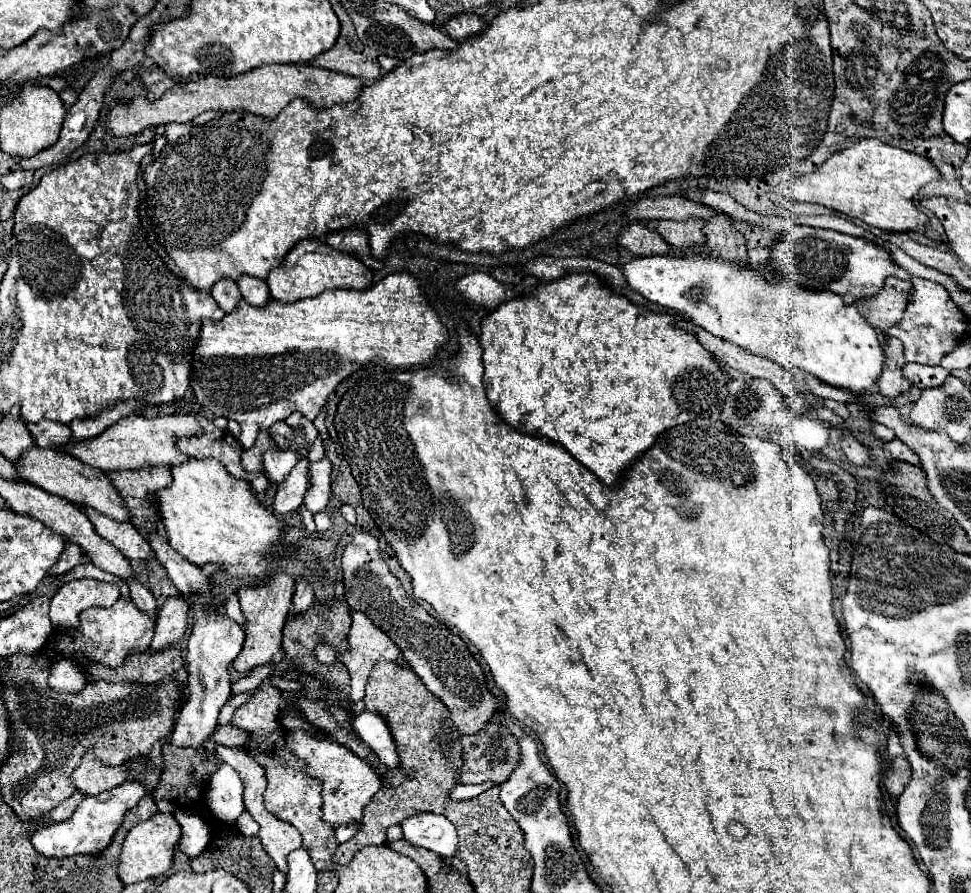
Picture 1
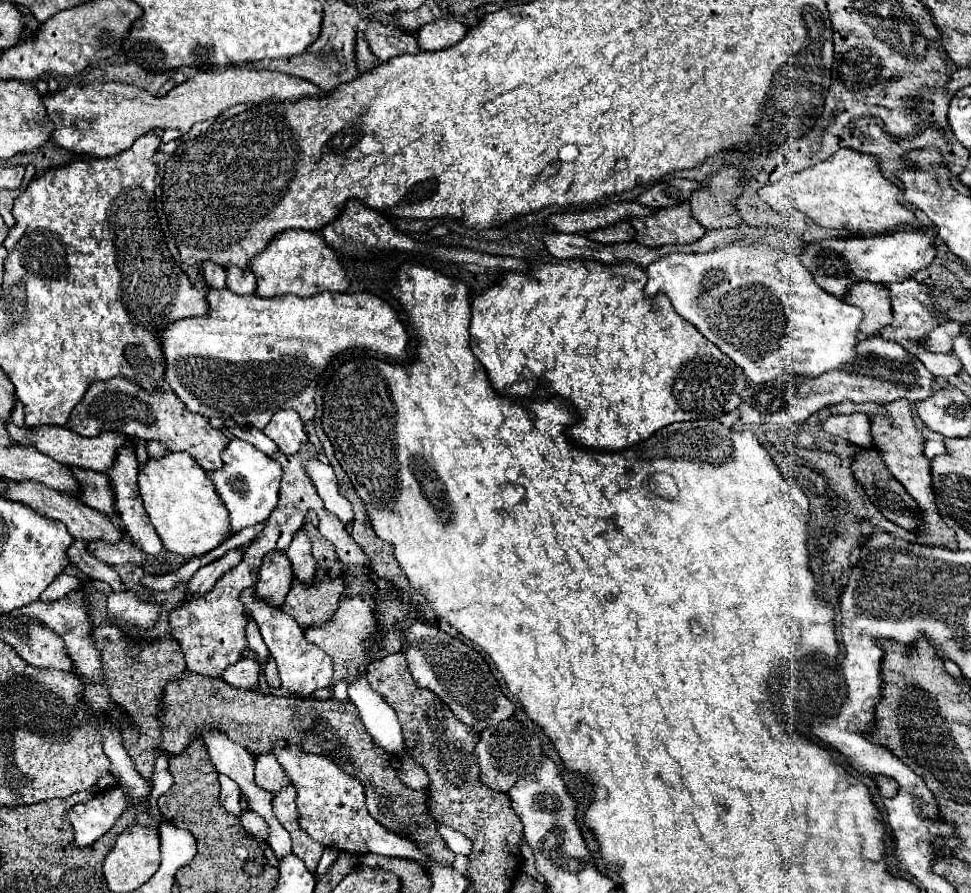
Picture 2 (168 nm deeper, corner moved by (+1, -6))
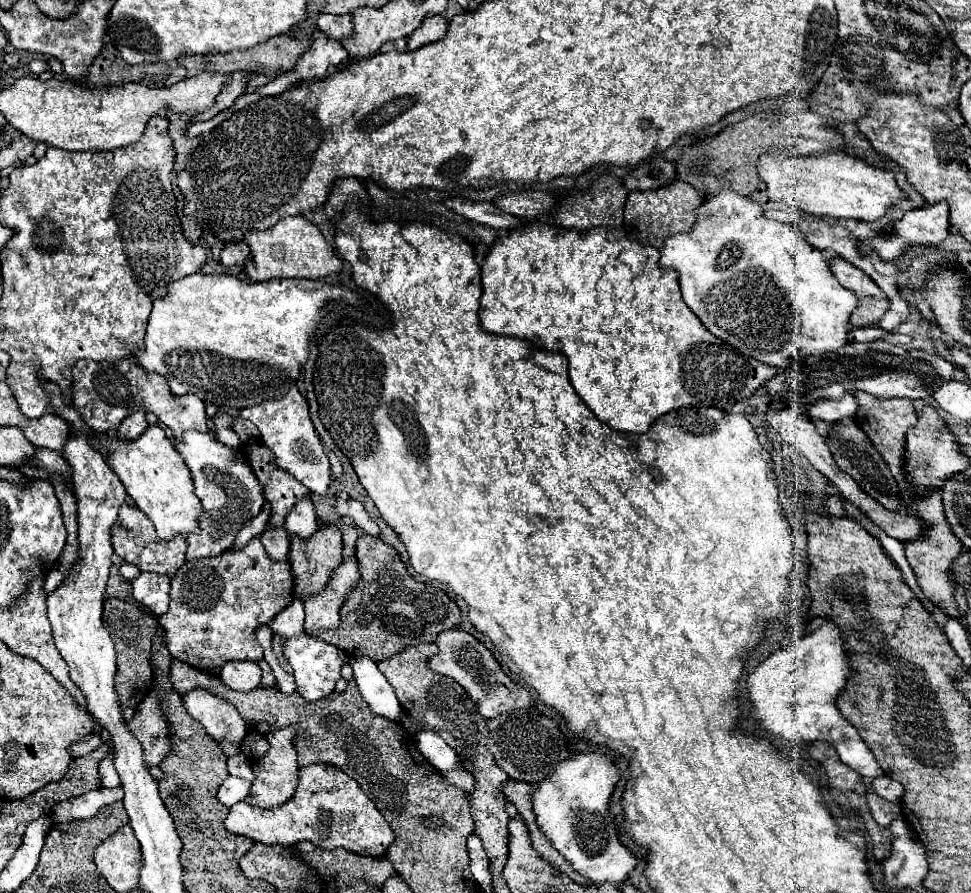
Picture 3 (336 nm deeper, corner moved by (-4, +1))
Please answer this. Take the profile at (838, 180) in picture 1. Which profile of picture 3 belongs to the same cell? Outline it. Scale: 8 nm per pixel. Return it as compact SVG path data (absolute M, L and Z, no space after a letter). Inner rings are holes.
M827 152L813 156L795 154L761 154L759 176L767 184L767 196L781 200L795 208L795 202L805 214L829 216L829 218L855 218L855 220L879 220L887 208L905 198L897 186L893 172L875 168L857 156L845 152Z

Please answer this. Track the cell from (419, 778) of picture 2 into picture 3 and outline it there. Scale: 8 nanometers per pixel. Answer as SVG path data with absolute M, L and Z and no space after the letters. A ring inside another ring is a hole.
M451 770L451 772L443 772L443 776L447 776L447 782L453 786L459 786L465 792L471 792L475 788L475 778L473 774L469 774L467 770Z

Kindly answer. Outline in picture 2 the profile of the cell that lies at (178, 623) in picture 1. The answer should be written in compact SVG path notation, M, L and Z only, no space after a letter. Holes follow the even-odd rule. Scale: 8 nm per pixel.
M238 547L238 549L228 551L224 557L220 557L220 559L216 559L216 561L208 563L206 567L200 567L200 569L194 573L194 577L186 583L186 599L206 595L206 593L214 587L214 583L216 583L226 571L230 571L232 567L236 567L236 565L242 561L242 557L244 557L244 555L242 555L242 551L240 551L240 547Z

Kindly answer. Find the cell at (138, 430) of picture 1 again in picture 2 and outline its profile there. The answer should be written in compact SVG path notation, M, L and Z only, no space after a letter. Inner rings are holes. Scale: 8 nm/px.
M8 423L8 431L10 431L10 437L16 443L20 443L20 445L32 445L40 453L46 453L46 455L54 457L62 465L92 469L92 471L100 471L100 473L110 471L110 467L114 465L114 453L118 451L118 447L130 447L132 451L136 449L134 439L130 439L128 435L116 433L116 431L106 431L106 433L98 435L98 437L80 437L78 433L72 433L68 427L42 425L42 427L36 427L36 429L30 431L30 429L20 429L14 423Z

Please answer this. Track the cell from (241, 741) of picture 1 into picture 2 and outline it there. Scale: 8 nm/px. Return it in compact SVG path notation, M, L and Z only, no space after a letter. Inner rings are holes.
M184 671L182 679L164 689L162 707L166 709L162 715L162 723L166 725L160 745L162 751L178 755L194 739L200 739L202 731L212 725L222 727L230 739L246 747L252 755L270 753L278 739L286 739L290 745L300 745L310 753L332 759L346 773L358 777L366 787L366 805L370 815L388 831L404 833L402 837L412 839L430 859L438 863L454 861L454 853L448 851L446 841L436 829L434 817L426 809L426 791L414 791L398 779L400 757L390 755L372 743L358 717L358 709L350 701L340 703L338 699L320 701L308 697L288 699L264 695L260 691L230 687L224 679Z

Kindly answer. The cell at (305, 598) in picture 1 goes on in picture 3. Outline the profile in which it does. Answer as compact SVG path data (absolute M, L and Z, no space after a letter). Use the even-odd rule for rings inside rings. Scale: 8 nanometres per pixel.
M311 496L301 498L285 518L285 530L301 538L309 538L317 528L317 514L313 510Z

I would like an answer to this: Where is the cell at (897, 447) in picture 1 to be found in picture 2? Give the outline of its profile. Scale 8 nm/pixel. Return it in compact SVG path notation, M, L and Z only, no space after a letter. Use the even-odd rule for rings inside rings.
M926 441L926 443L924 443L924 455L926 455L928 459L932 459L932 457L936 457L936 455L940 455L940 453L946 453L946 447L944 447L942 441Z

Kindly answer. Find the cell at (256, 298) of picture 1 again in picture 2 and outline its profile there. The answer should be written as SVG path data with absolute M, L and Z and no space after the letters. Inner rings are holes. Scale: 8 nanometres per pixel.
M240 267L226 269L226 285L236 295L254 295L256 293L256 277L250 271Z

